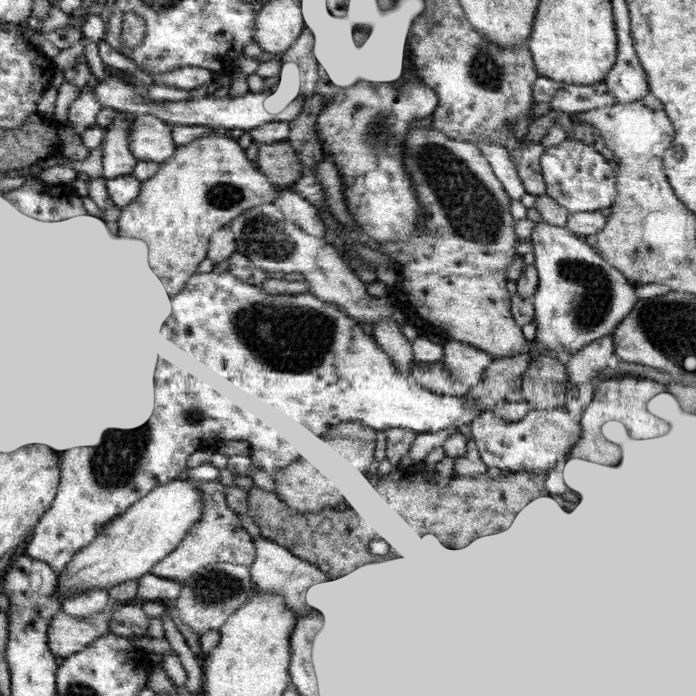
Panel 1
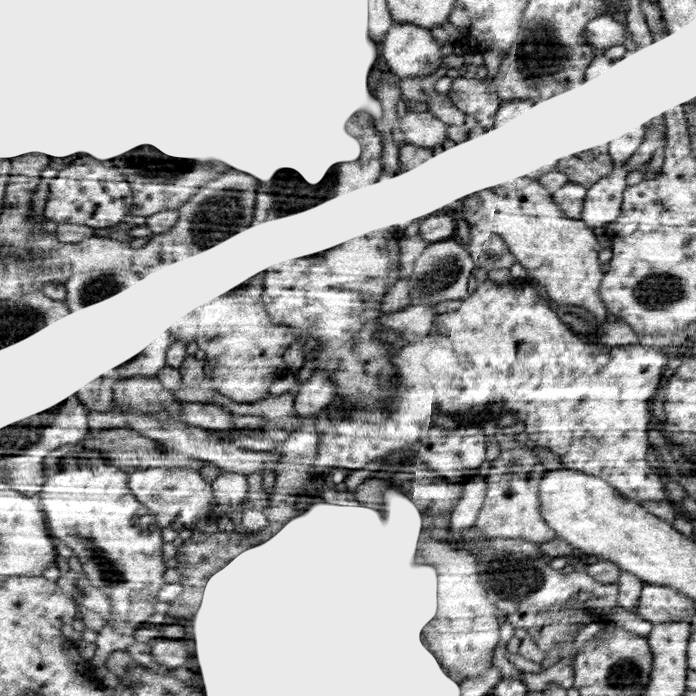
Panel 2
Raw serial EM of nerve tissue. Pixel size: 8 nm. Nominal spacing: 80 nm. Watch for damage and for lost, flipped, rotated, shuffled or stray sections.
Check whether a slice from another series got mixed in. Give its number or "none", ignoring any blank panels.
none

